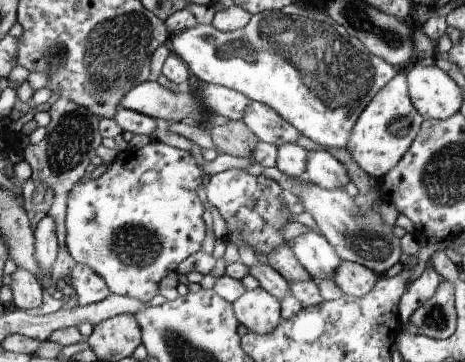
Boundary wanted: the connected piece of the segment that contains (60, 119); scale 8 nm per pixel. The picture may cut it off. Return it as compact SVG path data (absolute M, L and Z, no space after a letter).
M61 98L56 100L51 105L50 110L51 121L45 128L45 137L38 144L30 144L24 150L24 158L30 164L33 172L31 180L37 181L42 187L44 184L49 186L49 192L55 192L55 206L51 208L51 216L57 218L57 236L61 238L61 248L66 246L66 198L68 192L79 182L85 174L87 166L91 164L91 159L96 156L95 150L101 144L101 134L99 133L99 119L94 114L91 114L87 108L77 106L75 102Z

